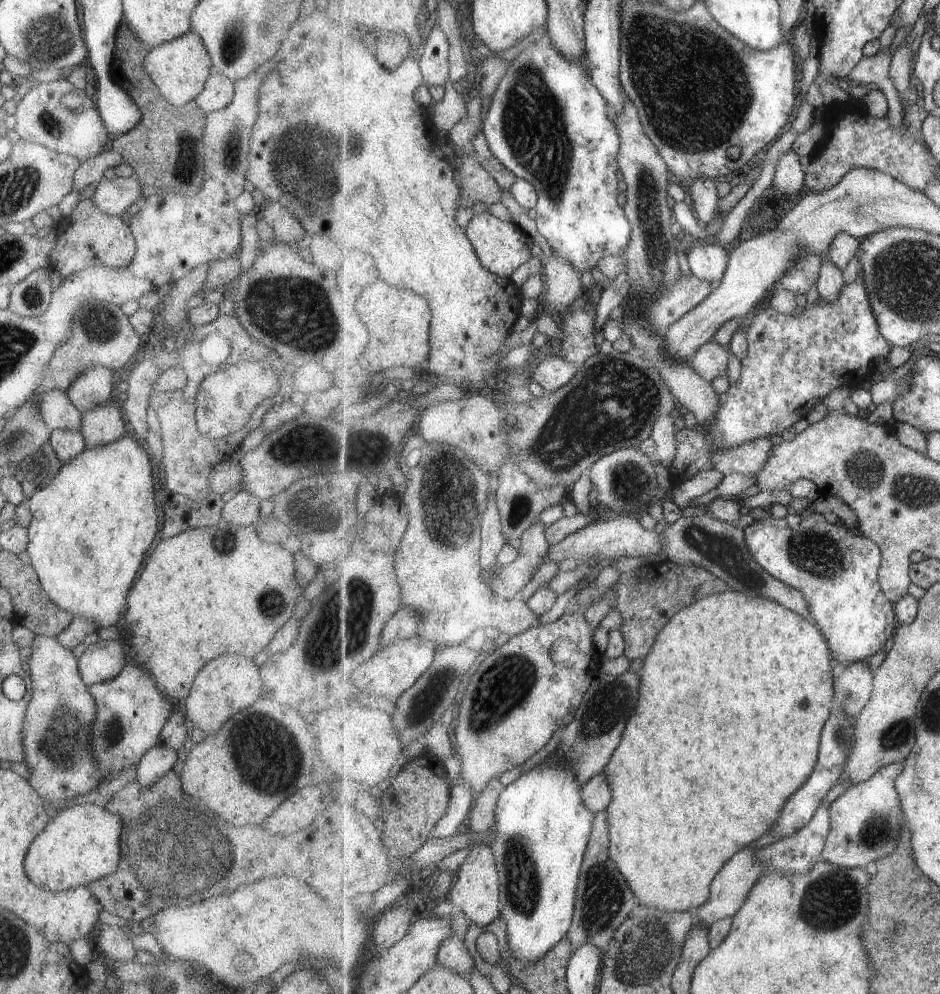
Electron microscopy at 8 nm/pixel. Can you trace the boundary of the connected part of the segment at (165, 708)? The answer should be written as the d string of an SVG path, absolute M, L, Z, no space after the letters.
M130 660L116 678L91 684L89 691L97 704L97 717L90 738L91 749L97 758L103 782L138 764L145 752L159 744L161 730L175 707L164 698L150 672Z

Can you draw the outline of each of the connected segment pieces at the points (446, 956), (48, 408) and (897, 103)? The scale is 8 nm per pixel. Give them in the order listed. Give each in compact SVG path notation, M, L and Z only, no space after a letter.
M457 935L443 944L439 952L439 962L466 977L469 977L477 968L477 960L466 941Z
M54 389L37 398L37 407L48 428L58 430L81 430L81 410L72 404L66 391Z
M889 48L876 56L866 56L848 78L860 85L876 83L888 97L891 106L889 112L891 123L900 128L903 125L905 113L903 112L904 106L902 106L900 91L891 75L894 56L895 54L892 54L892 50Z

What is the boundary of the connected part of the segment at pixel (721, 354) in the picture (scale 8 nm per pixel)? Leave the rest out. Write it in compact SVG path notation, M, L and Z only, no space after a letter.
M715 339L707 342L693 360L694 368L708 382L714 382L720 376L727 376L730 364L730 347L721 345Z

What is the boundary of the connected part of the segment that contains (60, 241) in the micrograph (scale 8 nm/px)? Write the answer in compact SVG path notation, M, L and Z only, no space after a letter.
M90 199L80 201L72 215L56 223L54 229L57 244L51 254L51 268L58 270L62 279L94 265L128 266L136 252L129 224L120 217L102 212Z

